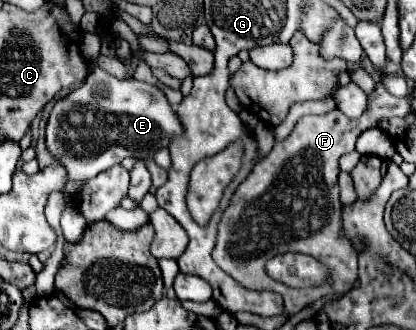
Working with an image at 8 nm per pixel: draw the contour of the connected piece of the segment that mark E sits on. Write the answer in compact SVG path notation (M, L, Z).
M80 31L82 33L82 55L86 57L86 61L90 61L90 75L86 77L86 81L74 89L68 97L56 101L50 119L48 119L48 127L46 127L46 143L50 153L54 155L54 159L58 159L66 169L68 169L68 183L64 187L64 199L66 199L66 207L60 219L62 225L62 233L66 241L78 241L86 229L86 221L84 217L76 211L74 203L70 201L74 197L74 191L78 191L78 187L82 185L84 179L96 177L98 173L110 169L112 165L120 163L126 157L134 157L134 159L150 159L158 149L170 147L170 141L178 135L182 135L182 123L178 121L178 115L174 113L174 107L170 105L168 97L164 95L162 89L158 89L156 85L150 83L142 83L136 79L116 79L110 73L106 73L104 69L98 67L98 57L100 57L100 35L98 33L88 33L88 31Z

